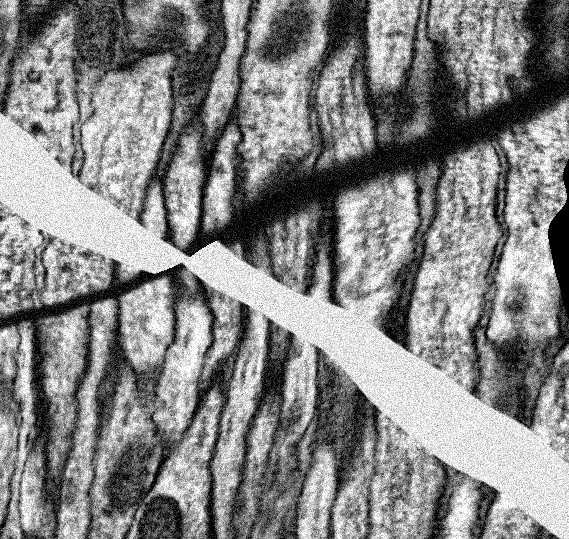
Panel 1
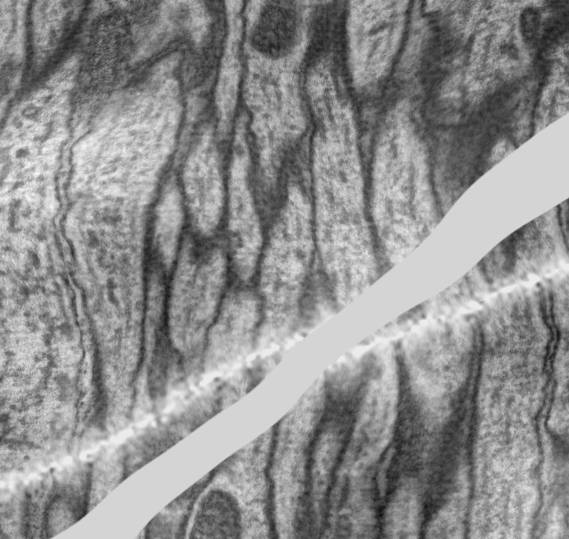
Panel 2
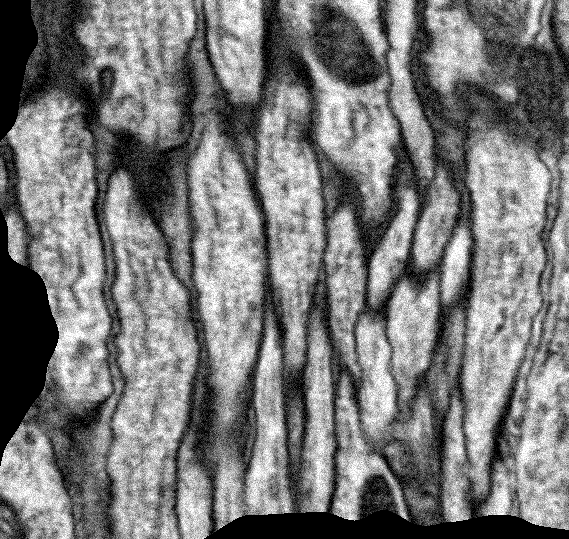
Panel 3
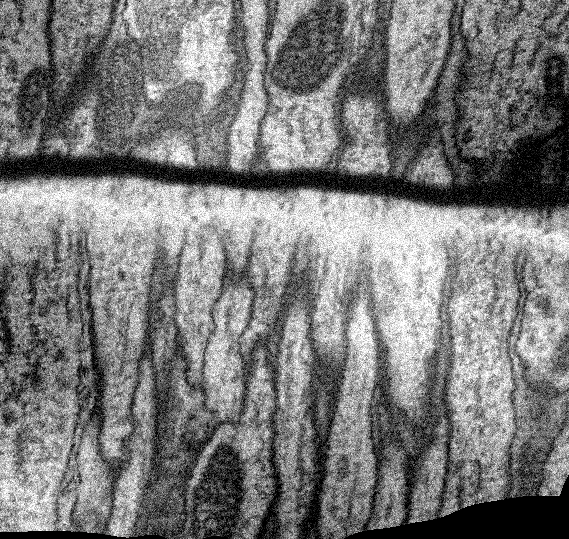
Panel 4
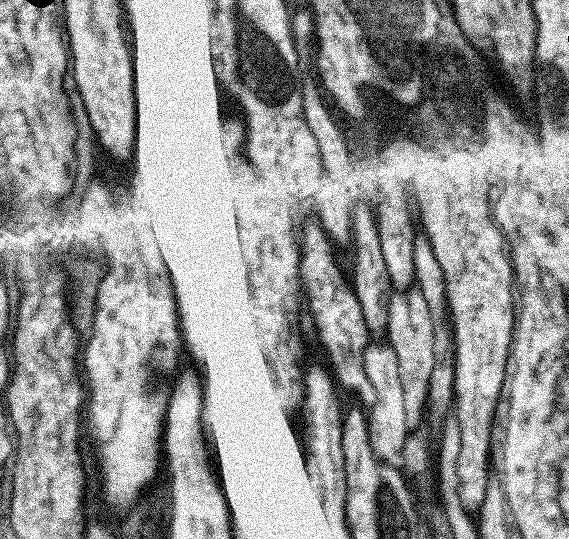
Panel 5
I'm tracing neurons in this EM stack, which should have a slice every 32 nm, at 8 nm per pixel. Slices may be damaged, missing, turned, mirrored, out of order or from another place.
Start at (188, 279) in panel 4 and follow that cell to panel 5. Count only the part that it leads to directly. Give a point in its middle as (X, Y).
(410, 330)

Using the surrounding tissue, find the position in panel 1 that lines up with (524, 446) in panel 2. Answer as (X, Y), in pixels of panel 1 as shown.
(462, 361)

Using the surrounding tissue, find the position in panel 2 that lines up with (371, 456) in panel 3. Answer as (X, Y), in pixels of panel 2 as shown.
(227, 474)

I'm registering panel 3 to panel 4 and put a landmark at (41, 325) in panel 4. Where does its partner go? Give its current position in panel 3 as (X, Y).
(567, 379)

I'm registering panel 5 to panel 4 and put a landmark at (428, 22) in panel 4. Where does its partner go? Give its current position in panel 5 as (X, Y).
(94, 60)

